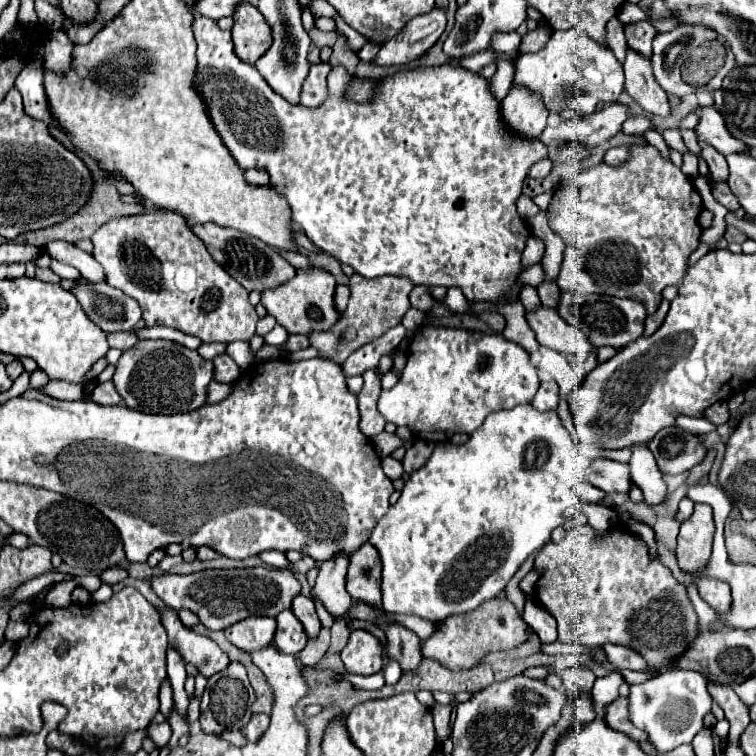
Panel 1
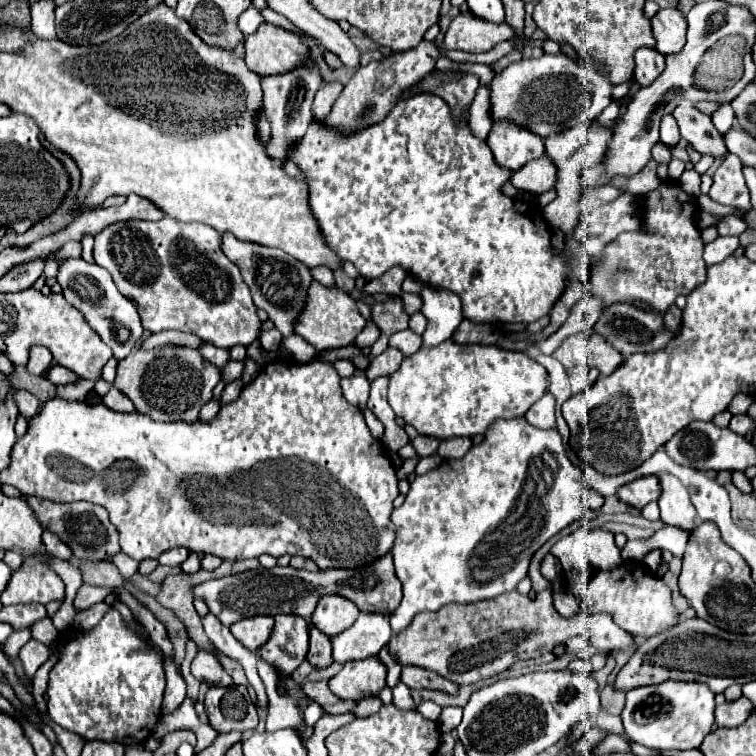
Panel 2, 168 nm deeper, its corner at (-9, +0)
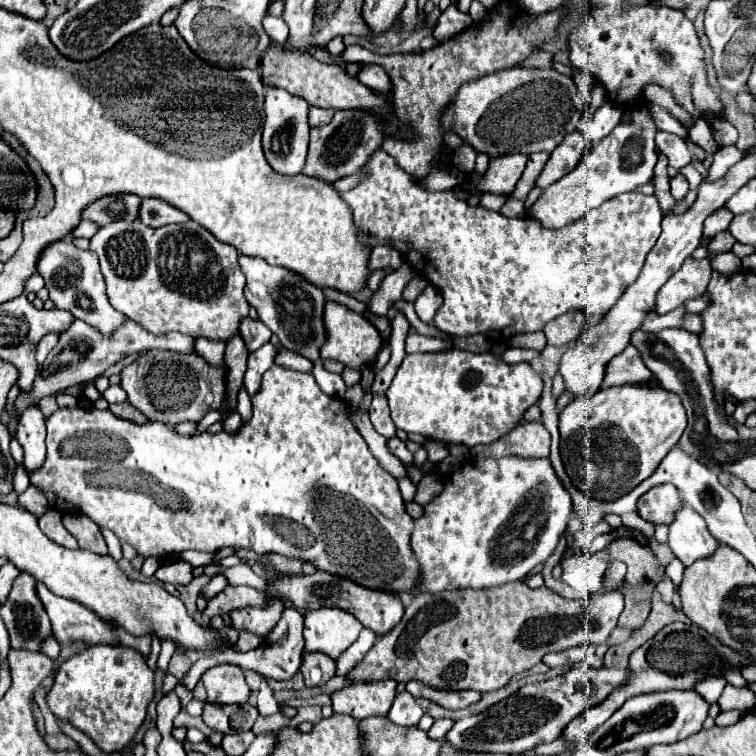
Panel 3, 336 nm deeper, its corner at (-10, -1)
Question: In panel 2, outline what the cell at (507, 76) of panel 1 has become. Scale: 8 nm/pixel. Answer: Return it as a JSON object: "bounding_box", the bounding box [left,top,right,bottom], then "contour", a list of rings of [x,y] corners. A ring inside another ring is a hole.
{"bounding_box":[469,86,491,138],"contour":[[[479,86],[475,100],[469,108],[469,126],[473,128],[475,136],[487,138],[491,128],[491,88]]]}

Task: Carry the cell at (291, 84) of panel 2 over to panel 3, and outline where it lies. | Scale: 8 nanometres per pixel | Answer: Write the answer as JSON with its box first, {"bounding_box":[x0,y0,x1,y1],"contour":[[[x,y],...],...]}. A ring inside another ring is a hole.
{"bounding_box":[262,87,308,175],"contour":[[[268,87],[264,101],[264,131],[262,149],[268,165],[280,175],[298,175],[308,155],[308,105],[300,97],[294,97],[278,87]]]}

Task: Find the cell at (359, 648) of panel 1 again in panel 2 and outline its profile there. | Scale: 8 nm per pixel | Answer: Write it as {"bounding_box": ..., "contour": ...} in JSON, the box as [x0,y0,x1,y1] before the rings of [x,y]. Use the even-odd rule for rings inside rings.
{"bounding_box":[329,656,387,700],"contour":[[[369,656],[365,660],[347,662],[343,670],[329,680],[329,688],[343,700],[361,700],[369,694],[379,694],[379,690],[385,686],[385,678],[387,678],[387,666],[377,656]]]}

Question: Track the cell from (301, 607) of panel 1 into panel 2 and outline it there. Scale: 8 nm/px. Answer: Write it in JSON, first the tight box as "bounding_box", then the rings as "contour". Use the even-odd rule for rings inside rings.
{"bounding_box":[307,624,331,668],"contour":[[[313,624],[309,626],[309,632],[311,632],[311,642],[309,642],[307,660],[313,666],[319,666],[319,668],[329,666],[331,664],[331,642],[329,642],[329,636],[319,632]]]}

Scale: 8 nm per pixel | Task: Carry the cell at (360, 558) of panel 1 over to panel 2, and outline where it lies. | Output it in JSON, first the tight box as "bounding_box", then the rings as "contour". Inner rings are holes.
{"bounding_box":[193,554,401,626],"contour":[[[391,554],[377,558],[375,562],[363,568],[339,568],[339,570],[321,570],[307,572],[291,566],[275,566],[275,568],[257,568],[241,574],[231,574],[217,580],[207,580],[203,584],[193,586],[193,598],[201,598],[213,616],[221,620],[221,624],[231,626],[241,618],[251,618],[257,614],[277,616],[277,614],[297,614],[309,618],[317,606],[317,600],[325,592],[337,592],[357,604],[361,612],[393,612],[401,602],[401,582],[395,576]]]}

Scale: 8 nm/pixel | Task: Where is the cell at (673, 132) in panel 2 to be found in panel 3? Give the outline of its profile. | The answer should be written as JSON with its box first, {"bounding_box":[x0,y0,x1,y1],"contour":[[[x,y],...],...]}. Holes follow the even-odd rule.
{"bounding_box":[656,131,692,171],"contour":[[[658,131],[656,133],[656,145],[658,145],[660,153],[668,157],[670,167],[674,167],[676,171],[680,171],[682,167],[690,165],[692,155],[690,155],[686,143],[684,143],[680,137],[676,137],[676,135],[672,135],[672,133]]]}

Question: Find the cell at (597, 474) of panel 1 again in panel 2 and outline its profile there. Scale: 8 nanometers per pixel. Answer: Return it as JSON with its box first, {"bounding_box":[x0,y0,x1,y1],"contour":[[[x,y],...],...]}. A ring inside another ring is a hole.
{"bounding_box":[617,476,661,510],"contour":[[[641,476],[641,478],[635,478],[627,484],[623,484],[617,490],[617,498],[629,506],[641,510],[645,504],[657,500],[659,492],[661,492],[661,488],[659,488],[657,476]]]}

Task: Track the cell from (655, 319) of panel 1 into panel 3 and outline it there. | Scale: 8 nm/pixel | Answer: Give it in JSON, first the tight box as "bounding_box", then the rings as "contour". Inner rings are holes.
{"bounding_box":[682,313,702,335],"contour":[[[688,313],[688,315],[684,317],[684,325],[682,325],[682,327],[684,327],[686,331],[690,331],[690,333],[700,335],[700,333],[702,333],[702,317]]]}

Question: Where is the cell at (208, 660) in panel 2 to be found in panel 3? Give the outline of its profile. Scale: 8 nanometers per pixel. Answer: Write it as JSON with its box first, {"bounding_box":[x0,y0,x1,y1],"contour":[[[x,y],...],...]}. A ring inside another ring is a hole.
{"bounding_box":[202,665,250,705],"contour":[[[216,665],[202,675],[204,687],[208,691],[208,703],[216,705],[244,705],[250,697],[250,687],[244,673],[236,665]]]}

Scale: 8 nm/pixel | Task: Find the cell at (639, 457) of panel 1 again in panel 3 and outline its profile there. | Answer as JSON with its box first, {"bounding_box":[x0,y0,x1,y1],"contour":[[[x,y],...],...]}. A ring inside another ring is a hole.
{"bounding_box":[668,505,718,567],"contour":[[[688,505],[678,511],[674,525],[670,525],[668,545],[684,567],[690,567],[698,559],[710,557],[718,549],[718,541],[706,529],[702,517],[688,509]]]}

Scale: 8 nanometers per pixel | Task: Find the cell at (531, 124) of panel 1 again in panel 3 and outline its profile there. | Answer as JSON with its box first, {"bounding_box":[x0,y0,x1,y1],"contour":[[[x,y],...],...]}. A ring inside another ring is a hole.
{"bounding_box":[478,155,526,195],"contour":[[[506,155],[492,159],[478,189],[494,195],[512,195],[518,179],[524,173],[526,161],[526,155]]]}

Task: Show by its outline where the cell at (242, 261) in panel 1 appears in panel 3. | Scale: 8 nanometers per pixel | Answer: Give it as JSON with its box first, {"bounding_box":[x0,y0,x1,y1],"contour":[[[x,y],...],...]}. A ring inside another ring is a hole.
{"bounding_box":[240,255,326,361],"contour":[[[240,255],[240,267],[246,275],[244,295],[250,305],[256,307],[260,321],[278,335],[284,349],[294,351],[310,361],[320,361],[320,349],[326,341],[324,327],[324,303],[326,297],[320,287],[306,283],[306,279],[298,273],[290,273],[288,269],[270,267],[260,257]]]}

